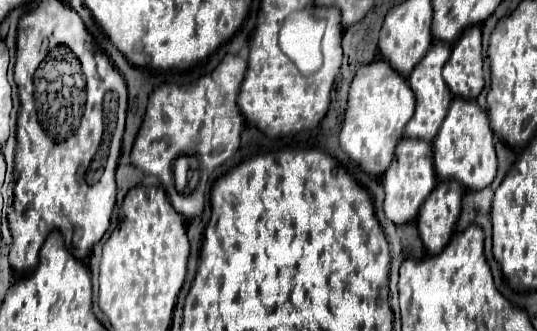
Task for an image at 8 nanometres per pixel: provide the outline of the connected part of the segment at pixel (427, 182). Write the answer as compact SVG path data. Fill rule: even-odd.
M401 138L395 148L395 156L391 166L387 168L383 176L383 188L385 188L385 214L391 222L413 222L417 218L417 210L421 208L421 202L429 196L437 182L435 170L433 170L433 150L431 142L419 140L419 138Z

